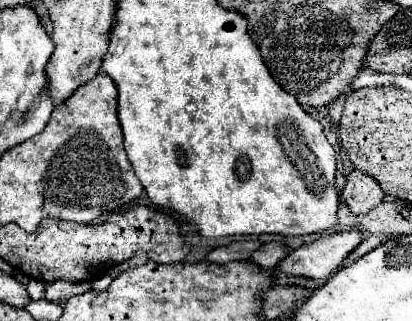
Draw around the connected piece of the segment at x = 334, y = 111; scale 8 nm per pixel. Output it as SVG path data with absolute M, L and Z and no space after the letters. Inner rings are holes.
M340 95L332 105L328 105L328 115L330 115L330 121L332 121L334 125L338 125L338 123L340 123L342 105L344 105L344 95Z

